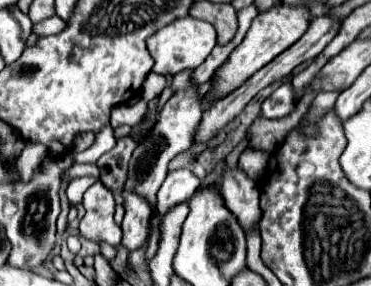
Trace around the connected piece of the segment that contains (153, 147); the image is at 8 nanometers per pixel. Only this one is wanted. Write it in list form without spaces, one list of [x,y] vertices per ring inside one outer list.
[[[181,71],[179,75],[173,75],[171,79],[171,89],[173,95],[171,99],[163,105],[161,111],[161,119],[157,121],[157,125],[151,129],[151,133],[139,143],[139,147],[133,151],[133,157],[129,161],[129,179],[125,183],[125,189],[133,189],[139,195],[143,195],[151,205],[155,205],[155,195],[163,183],[163,179],[167,177],[167,165],[169,161],[191,147],[191,139],[195,133],[195,127],[201,121],[201,105],[199,105],[199,85],[193,83],[191,79],[193,71]]]

